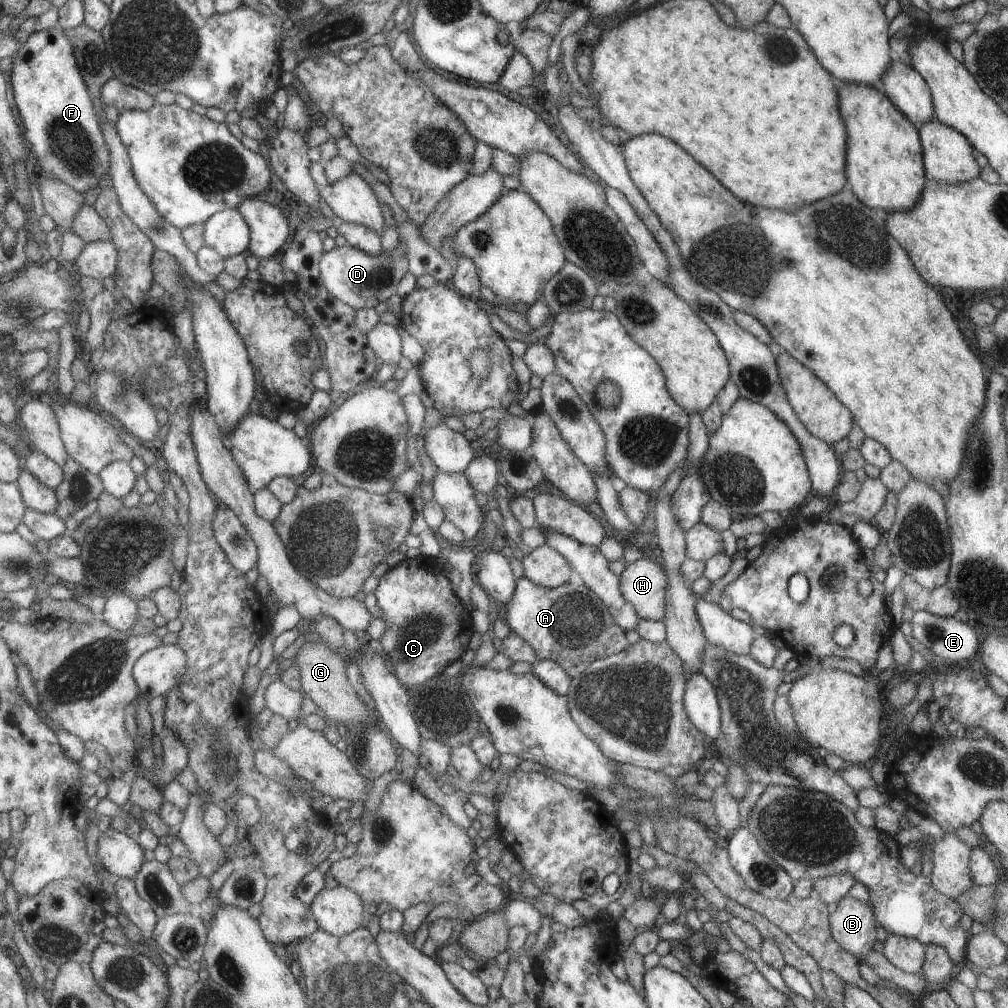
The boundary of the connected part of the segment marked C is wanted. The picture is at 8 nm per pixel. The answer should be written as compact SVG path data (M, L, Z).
M420 554L412 559L403 559L393 567L388 568L378 578L378 584L373 594L387 626L379 644L382 646L383 655L391 672L405 689L422 684L434 676L435 672L443 670L453 660L460 657L465 652L469 638L473 633L470 614L465 612L461 601L455 596L447 576L445 568L438 560Z

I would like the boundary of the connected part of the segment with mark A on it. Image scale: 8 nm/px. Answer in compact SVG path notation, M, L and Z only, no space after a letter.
M522 576L516 580L512 595L504 606L506 607L504 621L510 630L533 648L538 660L549 659L557 663L571 680L580 675L591 661L618 653L629 645L625 632L614 623L605 604L584 584L573 585L567 582L558 587L542 587Z

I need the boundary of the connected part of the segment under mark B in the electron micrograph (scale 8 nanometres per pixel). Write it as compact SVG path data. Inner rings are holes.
M848 894L842 896L836 902L835 911L828 914L833 940L843 950L860 958L872 949L876 940L873 915L868 903L851 898Z

